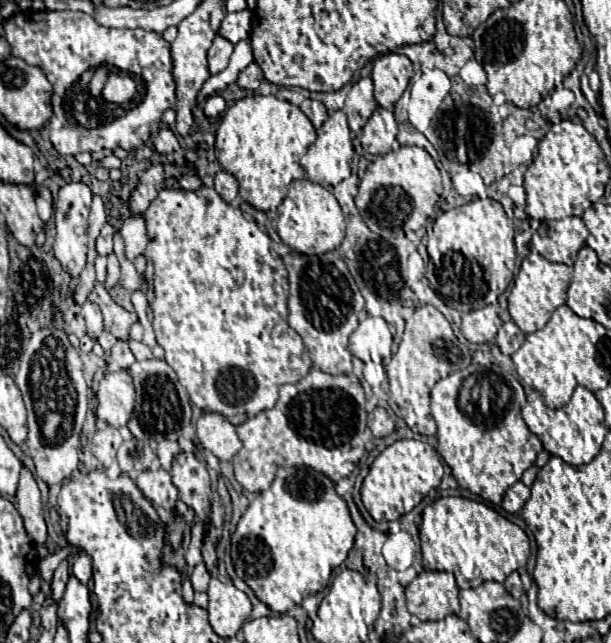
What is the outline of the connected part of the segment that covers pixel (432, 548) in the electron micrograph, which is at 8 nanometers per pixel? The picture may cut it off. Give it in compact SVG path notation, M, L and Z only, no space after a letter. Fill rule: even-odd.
M442 497L428 505L420 523L422 565L430 571L454 573L460 589L476 588L484 581L502 583L530 557L528 535L492 507L466 497Z

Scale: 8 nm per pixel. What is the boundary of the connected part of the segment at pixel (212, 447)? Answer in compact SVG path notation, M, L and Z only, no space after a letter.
M202 413L196 423L196 433L202 447L214 453L220 461L230 461L242 447L236 427L218 413Z

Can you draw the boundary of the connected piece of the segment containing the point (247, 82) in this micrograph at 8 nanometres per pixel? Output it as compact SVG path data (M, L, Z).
M250 63L238 77L238 85L242 89L258 89L258 85L262 83L264 75L262 75L262 69L256 65L256 63Z

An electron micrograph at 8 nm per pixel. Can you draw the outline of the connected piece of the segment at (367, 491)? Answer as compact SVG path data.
M400 439L396 443L392 443L390 447L386 447L370 465L370 473L366 475L364 483L362 483L362 503L366 507L366 511L374 517L374 521L394 521L398 517L402 517L404 513L412 511L426 495L430 489L436 489L440 485L440 479L444 475L444 465L438 455L434 451L434 447L430 447L424 441L416 441L416 439Z

